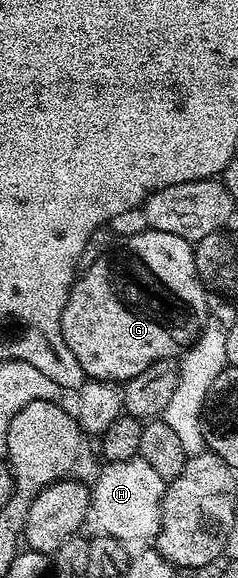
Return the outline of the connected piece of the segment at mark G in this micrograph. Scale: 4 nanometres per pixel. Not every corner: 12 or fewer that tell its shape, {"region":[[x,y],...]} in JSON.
{"region":[[178,234],[123,237],[60,329],[85,377],[176,360],[210,311]]}

